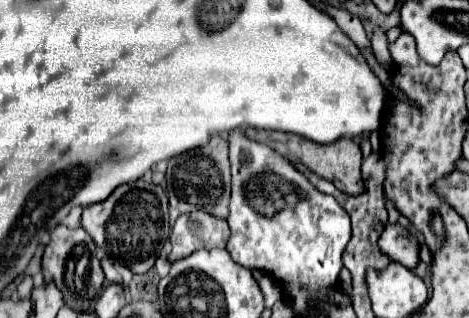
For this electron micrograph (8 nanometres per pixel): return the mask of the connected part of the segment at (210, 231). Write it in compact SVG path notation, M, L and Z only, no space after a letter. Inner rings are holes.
M179 216L171 230L173 250L169 254L169 262L189 256L199 248L225 248L229 238L229 226L225 220L217 220L213 216L205 216L203 220L195 220L193 216Z

